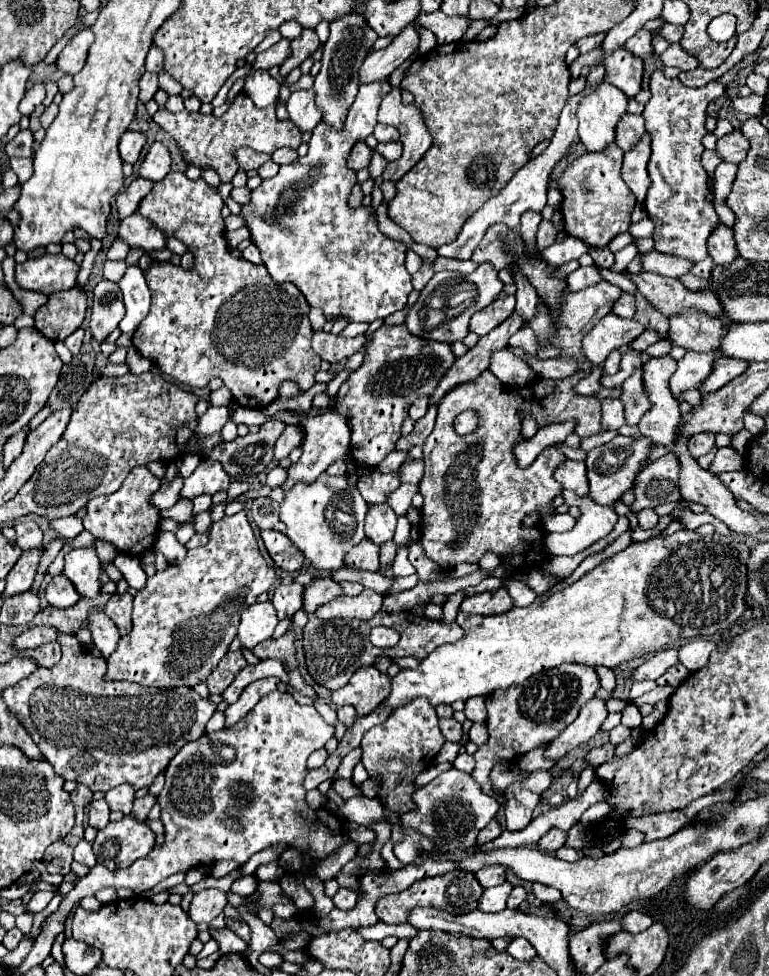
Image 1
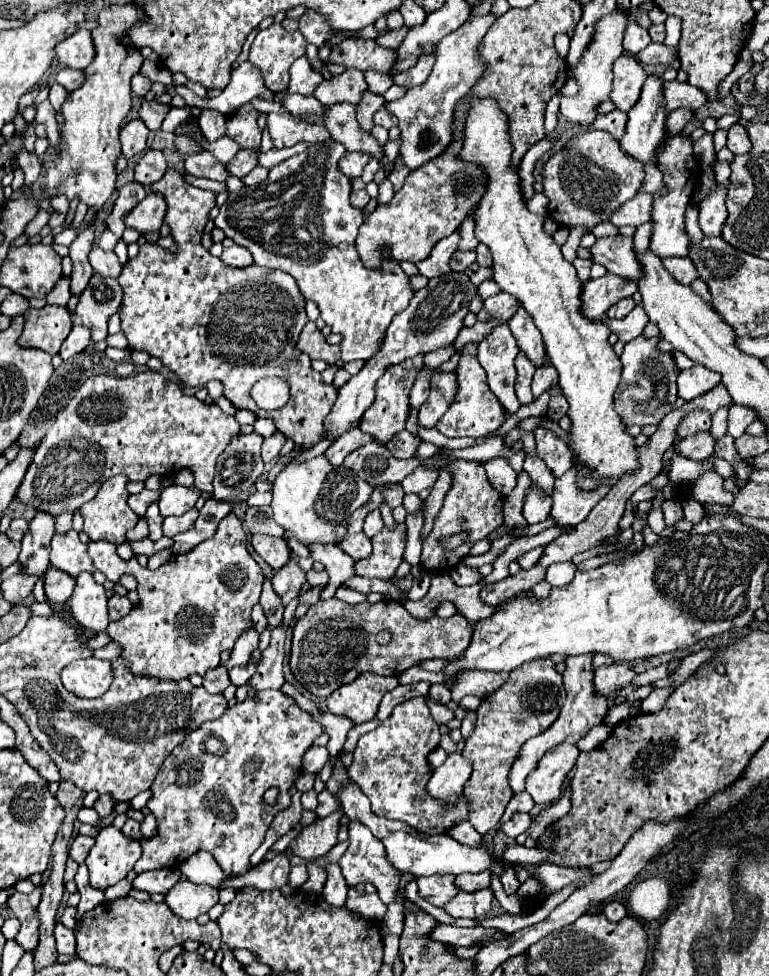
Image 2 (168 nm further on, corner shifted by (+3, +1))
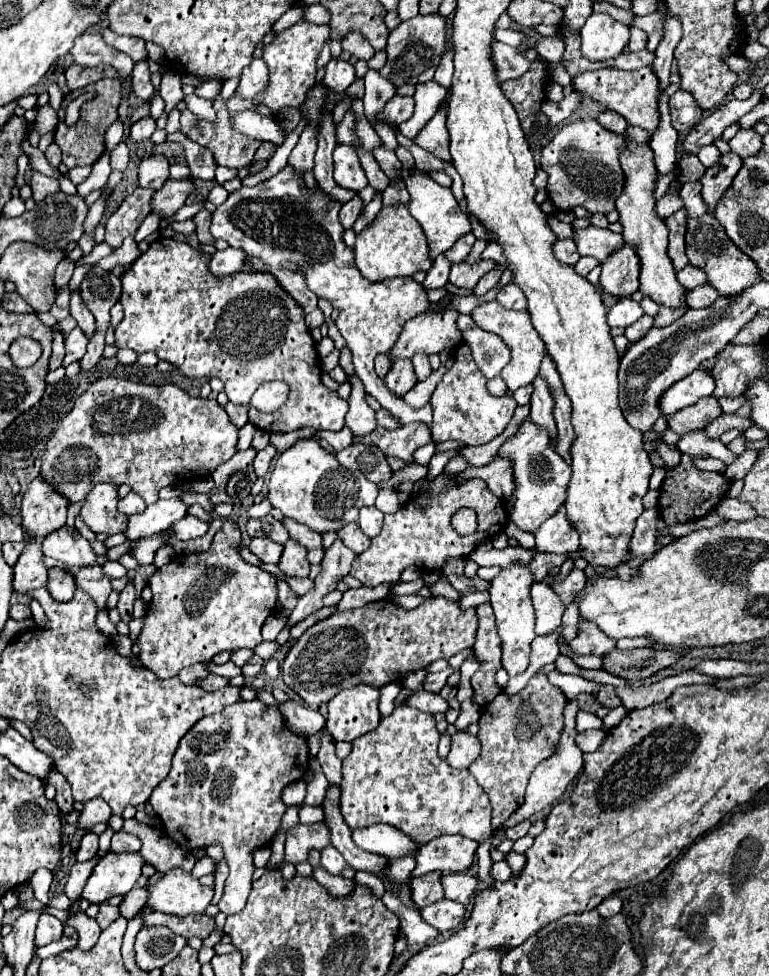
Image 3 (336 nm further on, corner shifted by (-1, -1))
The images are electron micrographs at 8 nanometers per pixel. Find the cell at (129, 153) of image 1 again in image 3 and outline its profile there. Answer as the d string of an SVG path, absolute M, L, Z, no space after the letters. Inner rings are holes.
M145 116L145 118L137 120L137 122L131 126L131 140L135 140L135 142L149 140L153 132L155 132L155 120L153 120L151 116Z

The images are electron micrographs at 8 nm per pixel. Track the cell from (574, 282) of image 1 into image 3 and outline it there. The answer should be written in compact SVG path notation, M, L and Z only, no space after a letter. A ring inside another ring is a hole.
M585 256L585 258L581 258L573 268L577 270L577 274L581 274L581 276L587 276L595 266L597 266L599 262L597 262L597 258L593 258L593 256Z

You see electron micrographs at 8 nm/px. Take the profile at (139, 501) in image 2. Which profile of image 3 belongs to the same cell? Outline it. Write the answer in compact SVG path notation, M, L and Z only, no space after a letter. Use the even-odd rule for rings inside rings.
M129 492L125 498L121 498L121 500L119 500L119 506L117 506L117 508L119 508L123 514L131 516L131 514L143 512L143 510L145 510L145 502L141 500L141 496L139 496L139 494Z

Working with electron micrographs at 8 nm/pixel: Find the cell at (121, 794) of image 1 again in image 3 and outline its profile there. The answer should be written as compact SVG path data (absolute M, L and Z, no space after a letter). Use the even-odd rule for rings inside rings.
M93 798L93 800L85 802L81 816L79 816L79 822L77 822L77 828L91 830L97 822L109 822L109 818L111 818L109 804L101 798Z

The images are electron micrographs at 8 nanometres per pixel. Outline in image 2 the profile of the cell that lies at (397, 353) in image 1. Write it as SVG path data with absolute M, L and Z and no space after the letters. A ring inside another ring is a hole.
M421 354L421 356L415 356L413 360L405 360L401 364L389 366L385 370L385 374L377 380L375 400L373 400L373 404L369 406L369 410L363 414L363 418L359 422L359 430L373 436L377 444L385 446L397 432L401 432L405 428L405 422L407 422L407 416L409 416L409 392L411 392L415 380L417 380L419 372L425 368L423 358L425 356Z

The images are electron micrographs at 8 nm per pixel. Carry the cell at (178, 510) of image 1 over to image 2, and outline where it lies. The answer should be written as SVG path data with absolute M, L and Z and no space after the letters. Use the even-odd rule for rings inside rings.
M140 517L136 526L126 534L128 541L137 541L149 536L148 523L144 517Z

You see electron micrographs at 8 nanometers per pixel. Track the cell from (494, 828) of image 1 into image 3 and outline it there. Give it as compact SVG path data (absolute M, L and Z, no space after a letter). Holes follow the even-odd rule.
M439 836L433 842L419 846L417 868L413 876L423 876L427 872L463 872L475 858L477 842L463 836Z

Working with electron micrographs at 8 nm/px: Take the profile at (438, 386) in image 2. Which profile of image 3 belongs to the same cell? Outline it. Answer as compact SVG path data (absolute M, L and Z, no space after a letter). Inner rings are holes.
M417 422L395 430L385 430L379 426L367 436L357 436L355 442L377 444L387 456L397 456L403 462L413 464L413 452L431 442L431 432L425 430L425 426L417 426Z

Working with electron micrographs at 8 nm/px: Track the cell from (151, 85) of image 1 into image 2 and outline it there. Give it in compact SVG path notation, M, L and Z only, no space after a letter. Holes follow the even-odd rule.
M137 74L137 76L133 76L131 88L133 88L133 92L135 92L137 96L141 96L141 98L143 98L143 96L151 90L151 80L149 80L149 78L145 78L143 74Z

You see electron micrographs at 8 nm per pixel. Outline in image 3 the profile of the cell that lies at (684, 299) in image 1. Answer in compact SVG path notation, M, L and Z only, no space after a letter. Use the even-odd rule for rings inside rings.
M591 224L587 228L573 228L573 242L581 256L595 256L603 264L607 254L623 244L623 236Z

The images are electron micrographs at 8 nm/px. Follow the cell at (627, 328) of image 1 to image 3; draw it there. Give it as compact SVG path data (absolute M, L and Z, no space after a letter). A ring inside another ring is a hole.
M643 314L635 324L631 324L629 328L625 328L625 336L629 342L637 342L639 338L643 338L647 334L647 330L653 326L653 318Z

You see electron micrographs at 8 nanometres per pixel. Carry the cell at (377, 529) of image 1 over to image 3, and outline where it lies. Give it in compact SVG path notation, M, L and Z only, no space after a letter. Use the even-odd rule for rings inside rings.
M365 506L359 510L357 524L359 524L363 534L373 538L381 532L381 518L383 518L383 512L379 512L375 506Z

